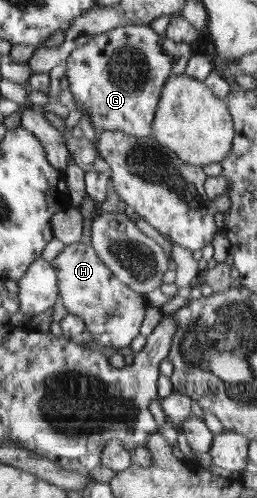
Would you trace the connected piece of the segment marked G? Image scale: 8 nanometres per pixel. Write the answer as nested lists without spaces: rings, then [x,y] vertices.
[[[123,25],[97,35],[85,46],[75,49],[66,60],[65,75],[69,88],[78,102],[90,114],[96,132],[123,131],[136,137],[153,136],[155,113],[162,95],[163,86],[172,75],[175,59],[162,45],[163,37],[149,25]]]

